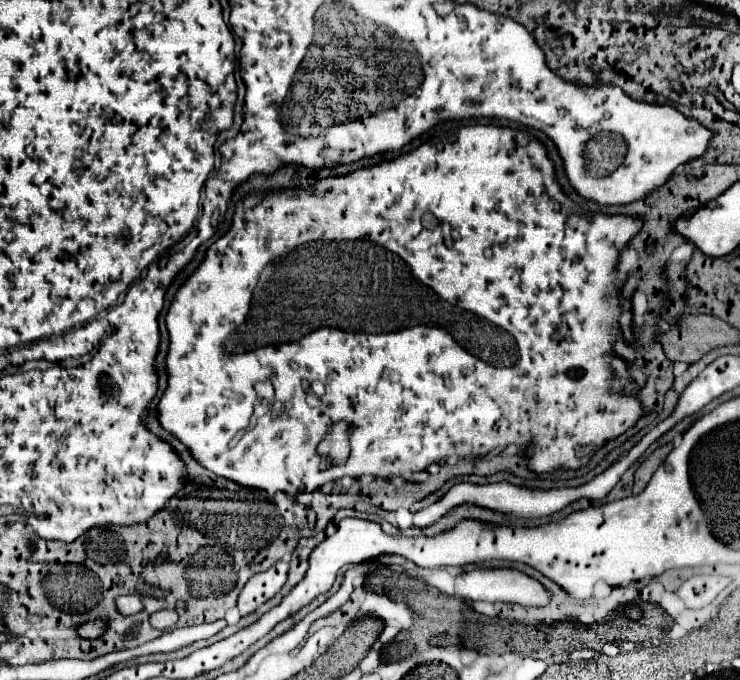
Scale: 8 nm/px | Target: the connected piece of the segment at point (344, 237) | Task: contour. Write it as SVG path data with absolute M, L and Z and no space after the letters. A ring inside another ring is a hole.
M475 124L460 126L455 132L455 141L443 147L433 147L430 138L419 149L409 151L389 163L359 169L345 177L317 181L309 191L289 189L281 193L261 193L257 195L255 205L243 209L241 205L237 207L231 229L209 247L203 263L177 291L167 313L171 341L167 355L169 385L157 405L159 421L169 433L173 433L183 445L191 449L193 457L203 467L239 485L265 489L269 495L275 495L277 491L299 495L309 491L309 487L315 491L327 481L337 481L345 475L411 479L413 471L423 471L431 463L443 463L451 455L483 455L495 447L507 447L511 443L533 443L537 449L529 459L529 469L543 473L559 467L581 467L579 453L583 447L599 447L607 439L613 439L635 425L643 413L641 403L635 397L615 395L609 389L613 367L605 359L605 353L613 353L613 345L621 335L619 315L623 297L613 279L613 269L617 265L619 251L641 229L641 221L633 217L601 213L585 219L579 213L571 213L571 201L563 195L553 177L553 163L549 161L545 147L525 131ZM277 353L289 355L299 365L299 375L303 379L321 381L325 385L327 391L321 399L341 399L345 403L345 422L333 424L317 448L321 458L325 458L325 461L331 461L331 458L338 460L339 465L321 469L321 461L315 455L315 443L265 445L265 451L257 451L255 455L247 449L247 445L227 447L227 443L231 443L237 433L245 431L245 427L251 423L255 403L259 399L255 383L271 379L277 367Z

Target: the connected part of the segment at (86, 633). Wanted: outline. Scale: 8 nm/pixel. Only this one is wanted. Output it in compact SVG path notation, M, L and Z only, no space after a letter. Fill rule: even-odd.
M89 621L89 623L81 625L81 627L77 627L77 633L81 637L85 637L85 639L97 639L97 637L103 635L103 631L105 631L103 621Z

